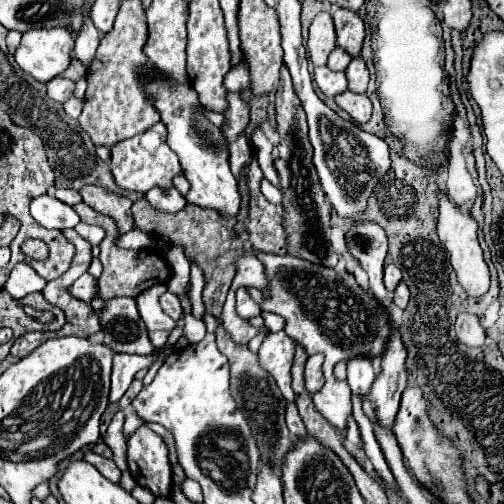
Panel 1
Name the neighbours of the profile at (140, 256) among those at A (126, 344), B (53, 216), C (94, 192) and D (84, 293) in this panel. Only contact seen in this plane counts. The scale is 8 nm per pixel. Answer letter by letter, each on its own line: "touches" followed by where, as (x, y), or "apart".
A: touches (119, 296)
B: touches (76, 213)
C: touches (103, 214)
D: touches (98, 286)

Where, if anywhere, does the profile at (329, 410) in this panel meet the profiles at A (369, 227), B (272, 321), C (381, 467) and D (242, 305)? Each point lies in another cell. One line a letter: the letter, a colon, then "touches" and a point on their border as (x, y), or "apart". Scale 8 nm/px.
A: touches (378, 300)
B: touches (276, 314)
C: touches (351, 406)
D: touches (252, 299)

